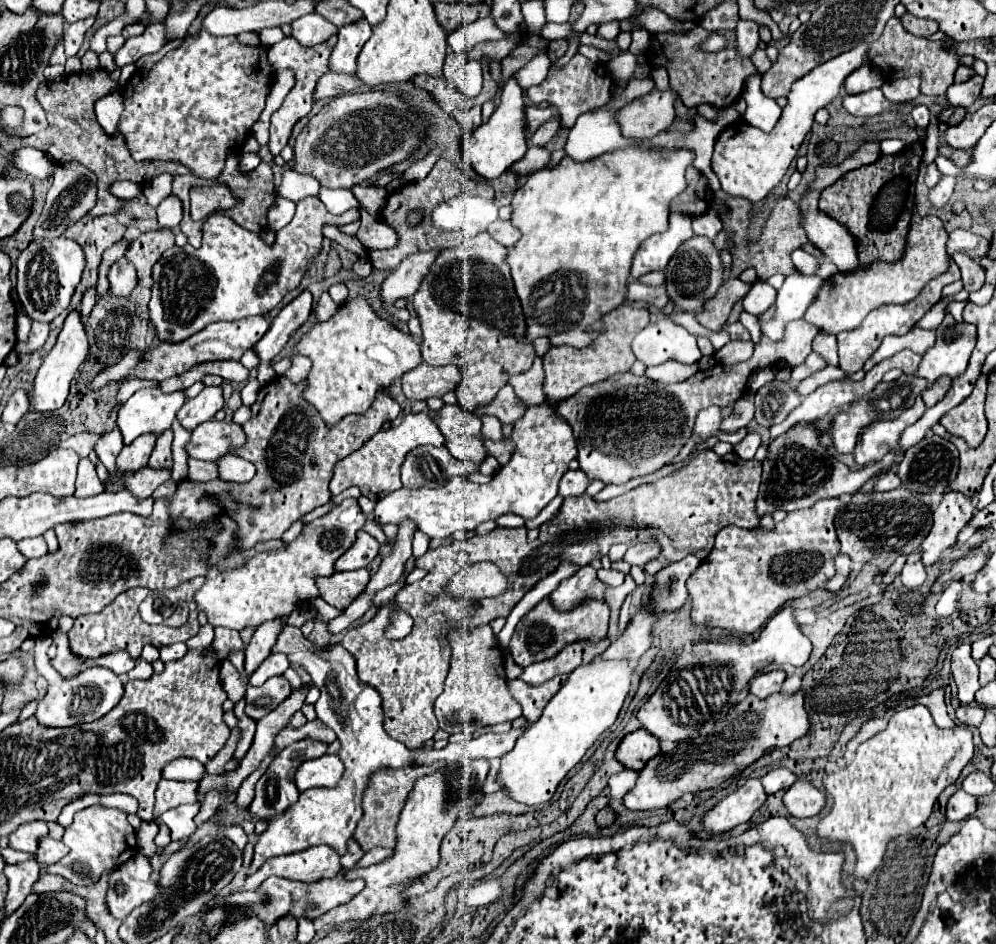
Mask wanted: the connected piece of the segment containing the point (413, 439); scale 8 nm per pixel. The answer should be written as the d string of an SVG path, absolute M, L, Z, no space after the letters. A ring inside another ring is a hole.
M426 412L406 414L398 424L374 434L374 438L370 438L370 442L366 442L360 450L354 452L354 458L344 458L336 464L334 478L330 482L332 496L344 492L350 486L358 486L360 490L368 490L368 492L362 492L368 498L374 498L374 500L384 498L388 492L402 488L398 470L400 470L402 462L406 460L406 454L410 450L414 450L418 446L426 446L426 444L428 446L444 446L442 432L438 430L438 426L434 426L434 420ZM358 460L360 460L360 464L358 464Z

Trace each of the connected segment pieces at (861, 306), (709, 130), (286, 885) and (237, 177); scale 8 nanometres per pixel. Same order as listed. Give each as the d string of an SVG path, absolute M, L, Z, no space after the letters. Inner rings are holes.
M938 216L914 218L910 224L906 254L902 260L898 260L896 264L878 262L870 268L834 274L824 282L816 300L808 306L804 320L816 324L828 334L840 334L846 330L856 330L864 322L868 312L882 304L906 304L914 300L930 280L942 276L950 268L952 256L946 252L946 242L948 232Z
M722 108L718 110L718 118L716 122L708 122L702 116L696 116L696 126L694 132L690 134L670 134L670 132L662 132L658 136L654 136L648 146L654 148L664 148L664 150L672 150L672 148L688 148L696 152L696 160L694 160L694 168L700 170L700 174L706 176L710 190L718 192L720 190L720 182L718 176L712 172L710 168L710 158L712 158L712 148L714 142L718 138L718 134L722 132L724 126L732 124L738 120L736 110L732 108Z
M342 870L336 878L318 880L318 882L312 882L312 884L292 882L292 880L286 880L286 878L270 876L268 880L264 880L264 884L260 886L260 890L256 890L256 892L230 894L230 896L224 900L224 904L228 904L228 906L246 906L246 904L250 904L252 910L256 912L256 916L262 918L262 922L266 922L266 924L274 924L278 918L282 918L282 916L286 916L286 914L292 914L292 916L296 916L296 918L308 916L308 918L314 920L314 918L318 918L320 914L336 908L338 904L350 902L362 888L364 888L364 882L362 882L362 880L344 880L344 870ZM264 898L270 898L270 904L262 904Z
M230 150L228 152L228 158L226 158L226 166L222 170L222 174L216 179L215 183L226 182L230 186L230 190L240 196L240 204L234 206L232 210L226 210L224 214L228 218L232 218L238 226L246 228L246 230L252 230L252 232L262 232L264 228L264 222L266 222L266 212L268 208L272 206L272 202L276 200L276 188L274 188L274 174L272 174L272 166L268 162L262 162L258 168L254 168L252 172L248 174L242 174L238 168L240 168L240 158L242 154L240 152L234 152Z

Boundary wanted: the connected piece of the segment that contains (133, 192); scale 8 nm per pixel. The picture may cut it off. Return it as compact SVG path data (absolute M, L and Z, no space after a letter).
M118 181L110 186L110 192L122 200L129 200L140 195L142 188L142 185L131 181Z

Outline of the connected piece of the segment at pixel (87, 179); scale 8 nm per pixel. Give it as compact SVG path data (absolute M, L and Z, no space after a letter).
M68 162L68 164L58 166L52 178L54 178L54 184L48 190L46 204L44 204L44 210L38 218L38 222L36 222L32 238L58 238L66 232L66 228L70 224L78 222L78 218L84 218L90 212L90 208L96 206L98 178L90 168L82 166L80 162Z

